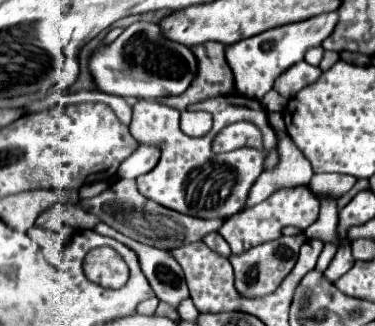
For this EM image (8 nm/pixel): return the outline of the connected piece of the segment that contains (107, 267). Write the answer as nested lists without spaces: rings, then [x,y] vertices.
[[[110,247],[94,249],[84,259],[84,275],[102,287],[118,289],[128,279],[128,269],[124,259]]]

